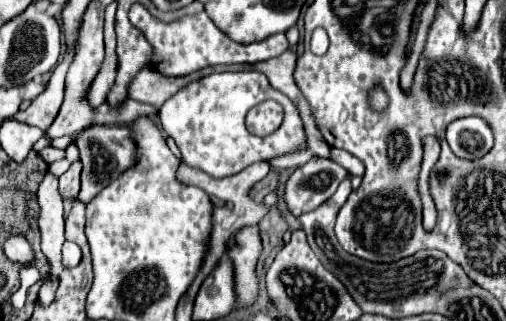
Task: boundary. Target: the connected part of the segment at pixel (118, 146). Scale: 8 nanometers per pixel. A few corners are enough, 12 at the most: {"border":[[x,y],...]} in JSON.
{"border":[[126,126],[76,136],[80,200],[88,204],[136,160]]}

